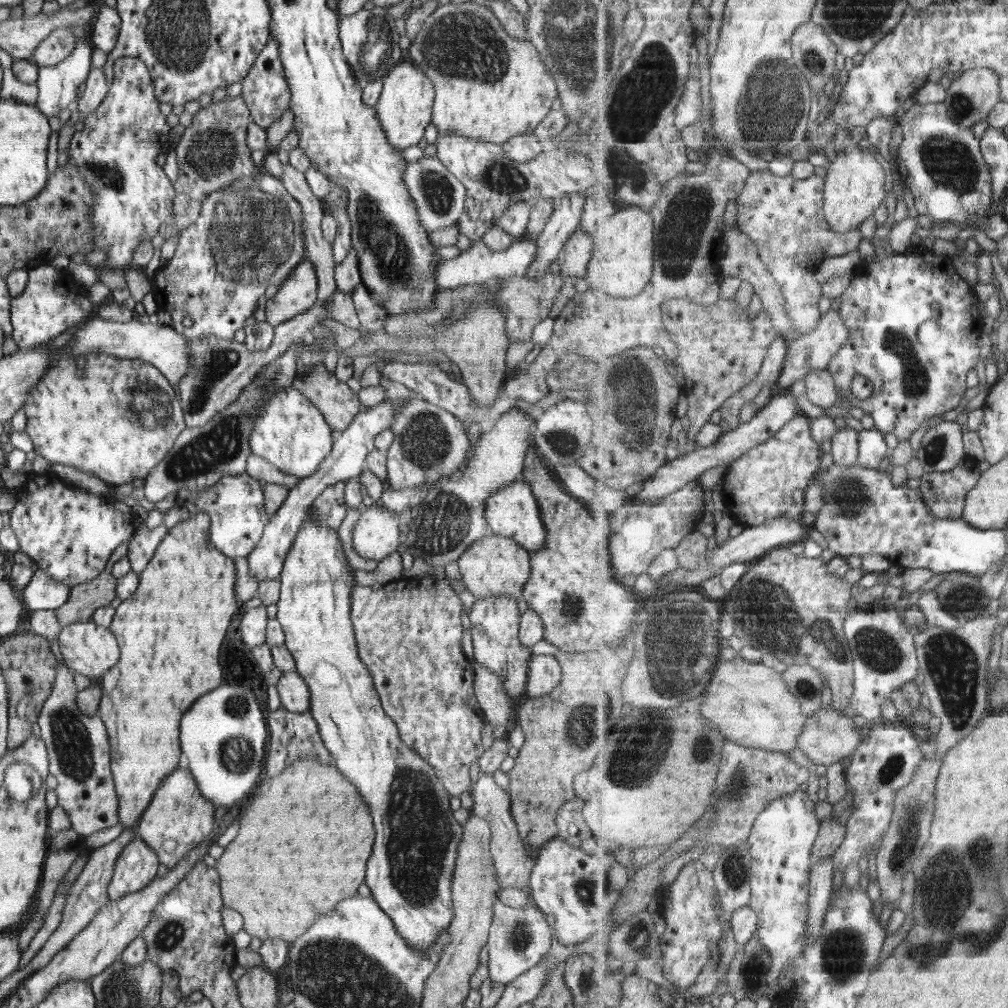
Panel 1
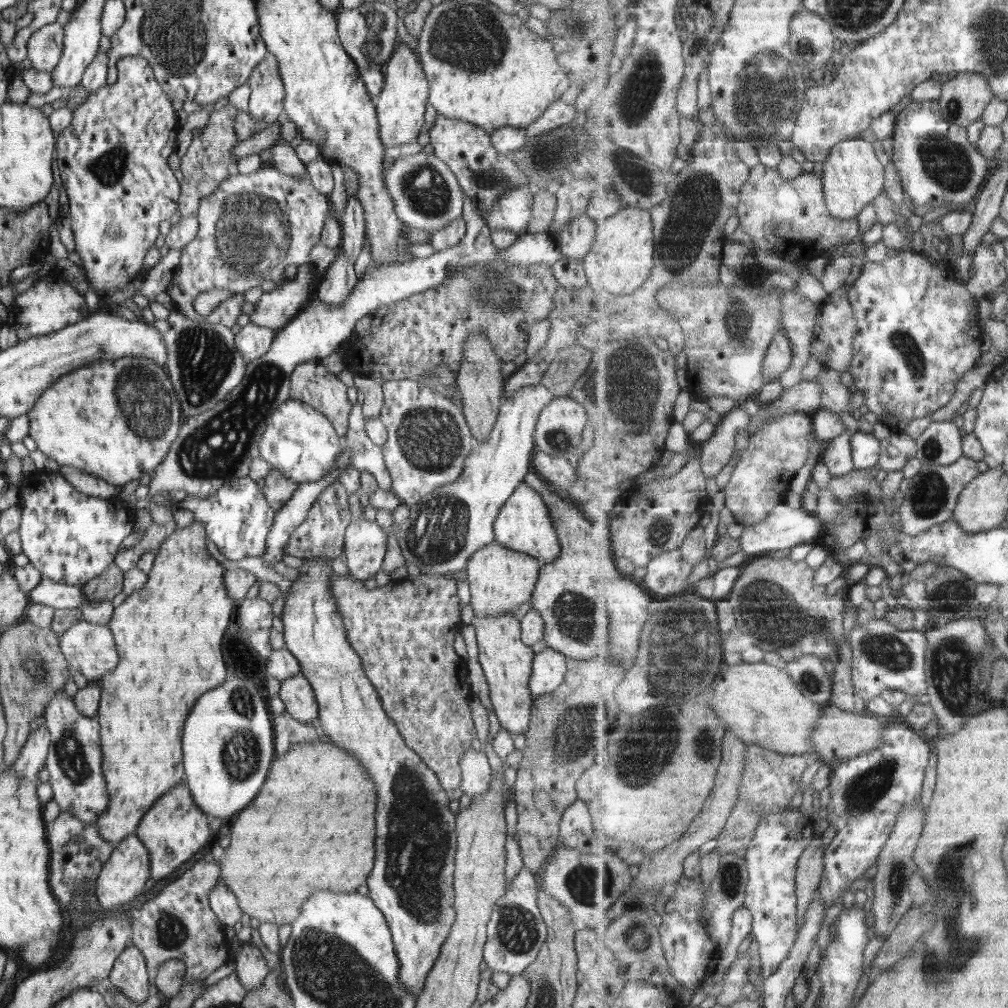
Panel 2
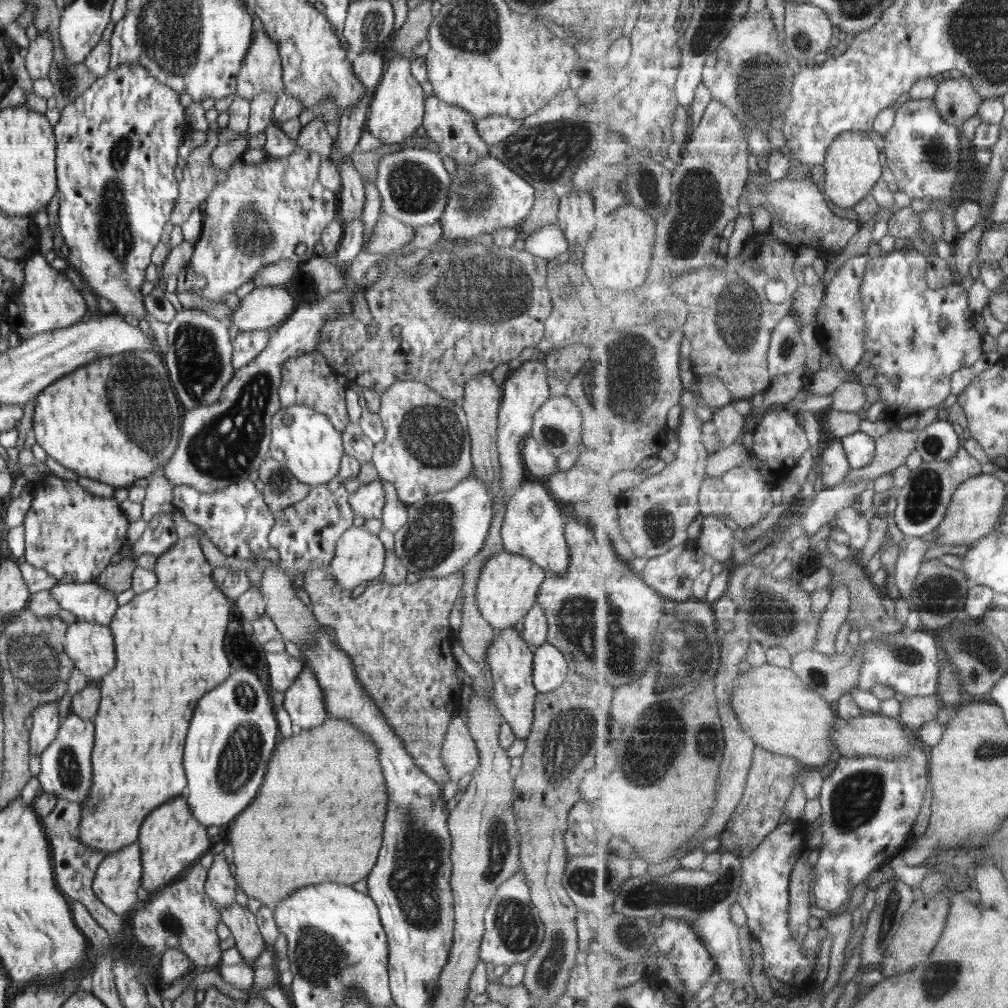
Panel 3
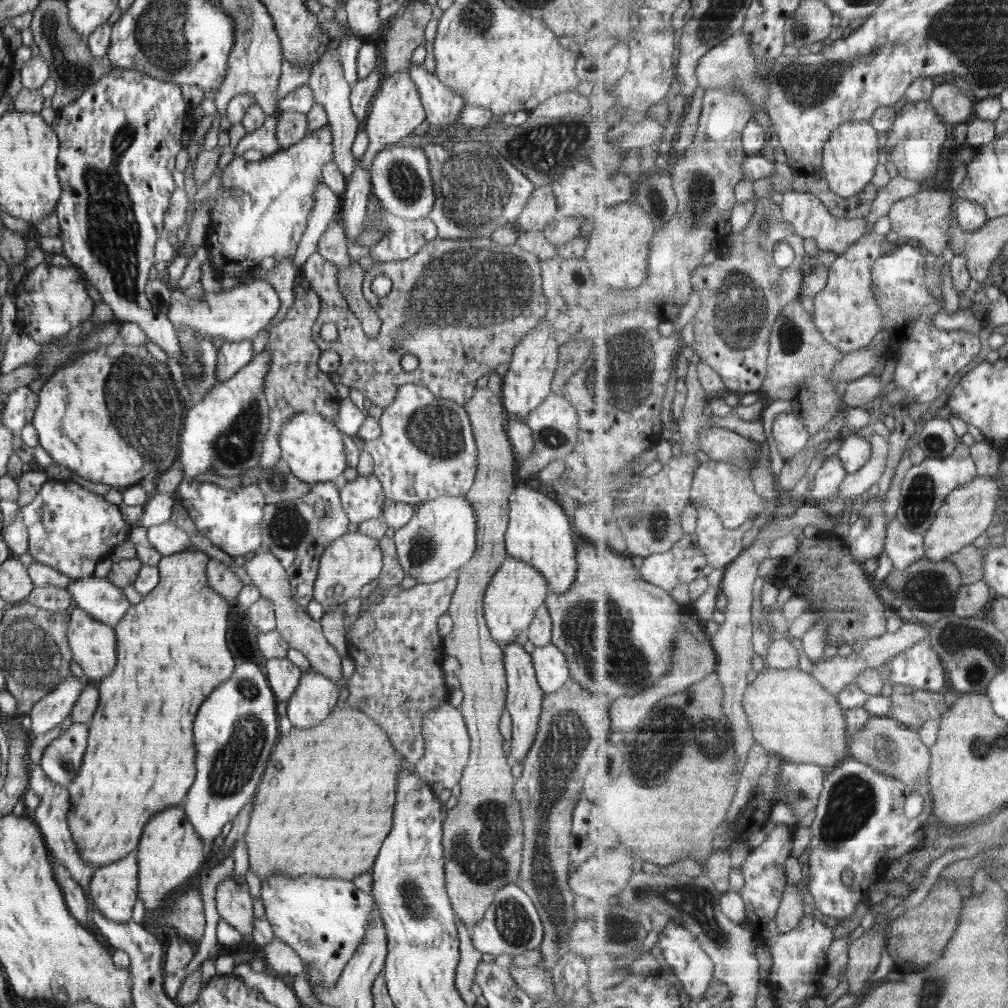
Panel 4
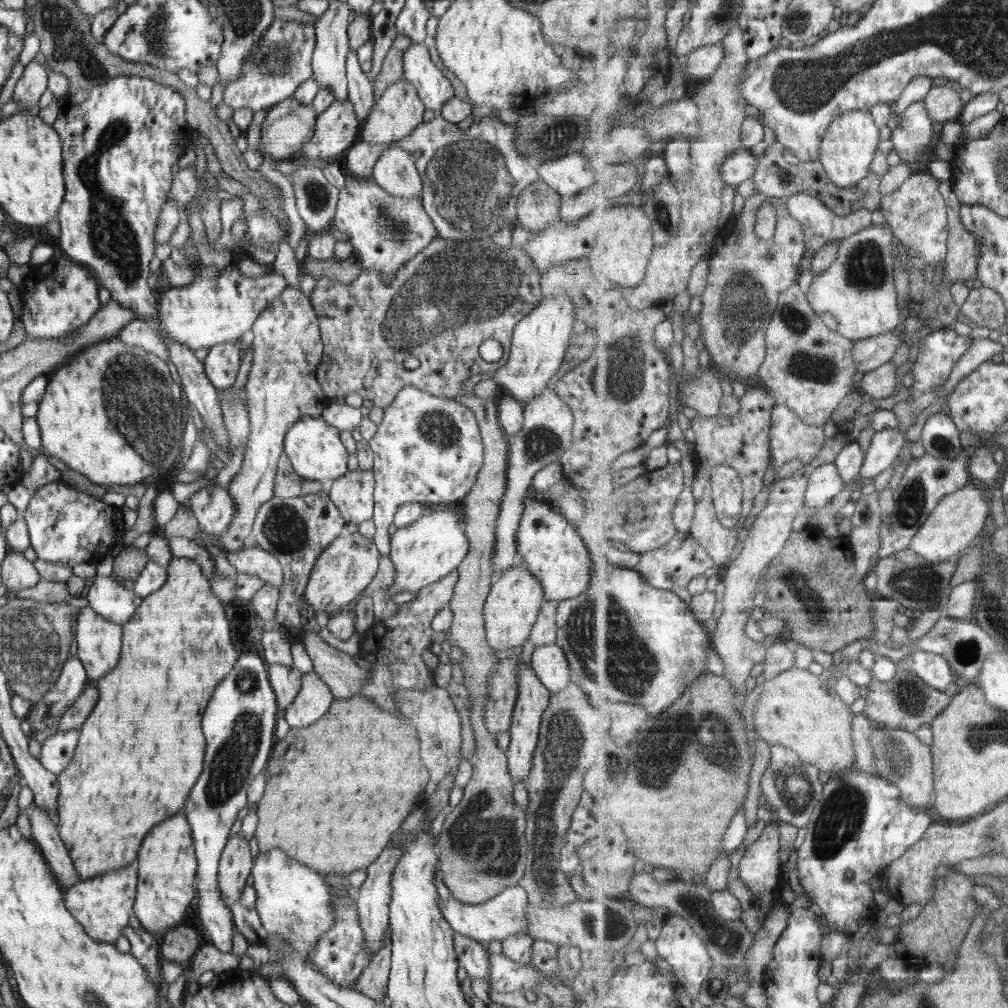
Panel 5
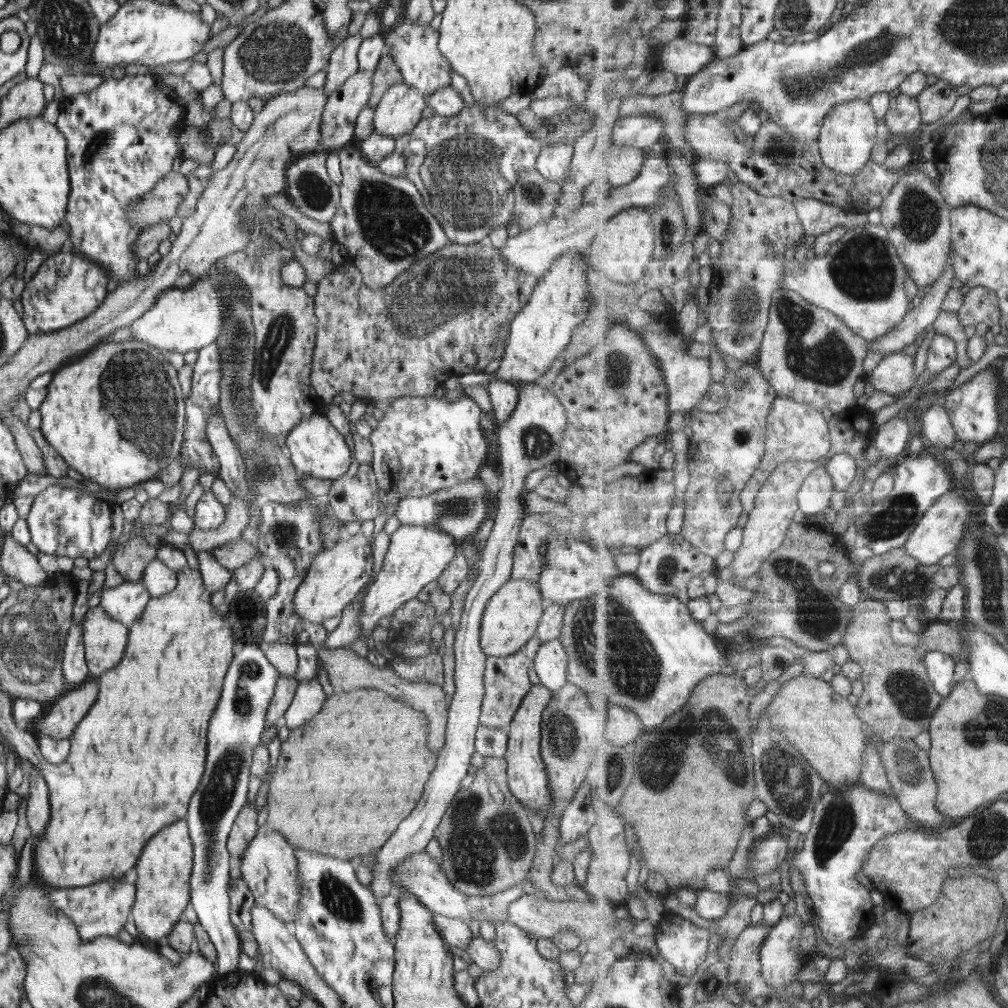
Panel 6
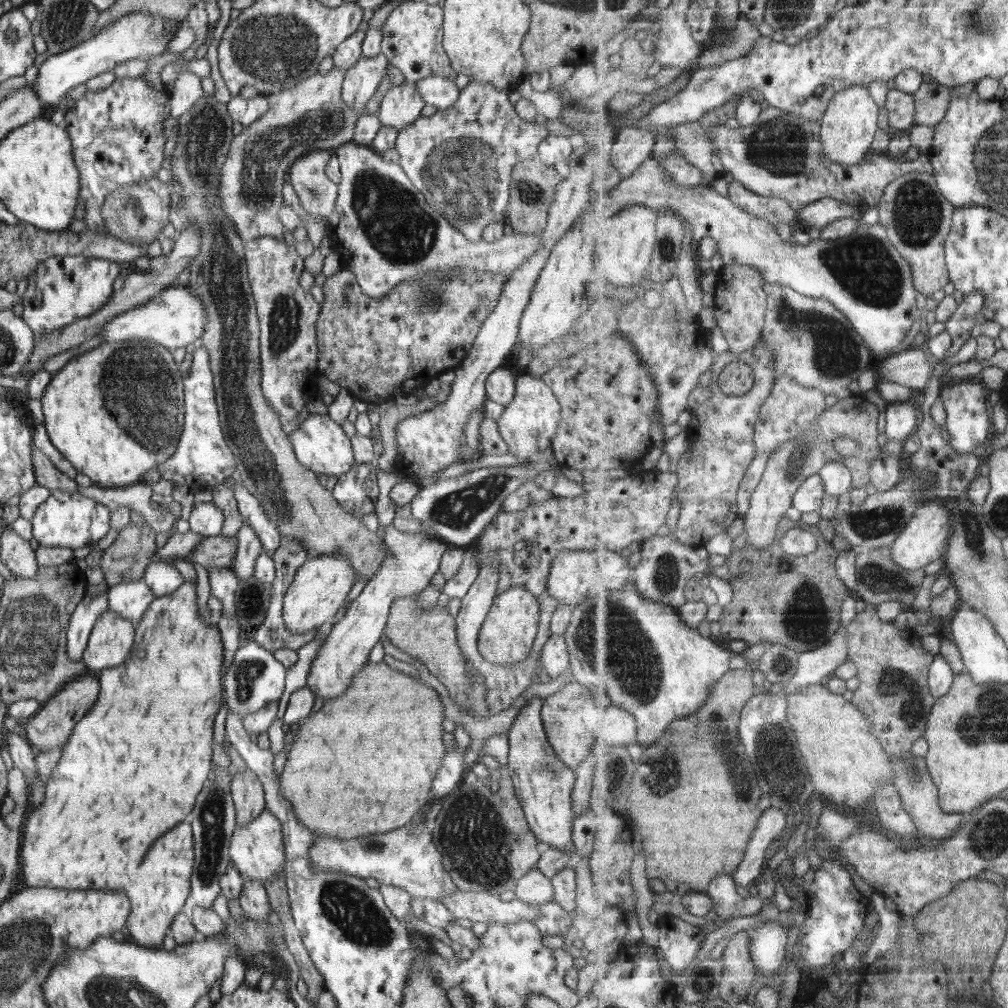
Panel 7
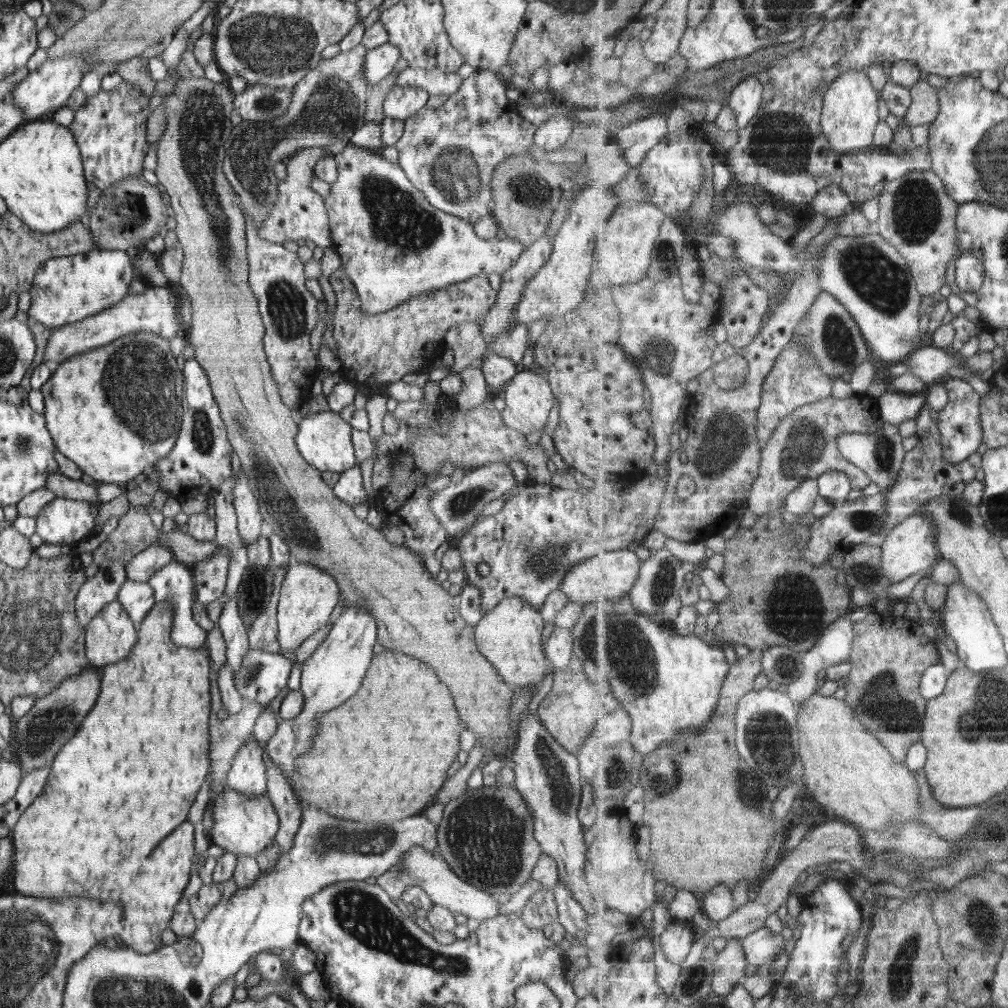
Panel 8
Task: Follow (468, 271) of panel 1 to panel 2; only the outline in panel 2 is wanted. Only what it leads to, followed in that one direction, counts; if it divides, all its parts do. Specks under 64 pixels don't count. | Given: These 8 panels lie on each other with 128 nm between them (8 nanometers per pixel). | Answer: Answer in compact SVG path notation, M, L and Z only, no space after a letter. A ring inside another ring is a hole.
M461 189L460 192L462 193L463 198L463 209L462 209L462 218L467 223L467 229L464 235L463 240L455 246L443 249L442 251L436 251L432 256L429 258L420 258L420 259L408 259L408 261L396 263L394 265L380 265L380 266L370 266L368 269L366 269L366 273L362 275L362 279L360 281L357 281L356 285L354 285L354 289L352 289L352 293L348 294L350 297L346 297L340 305L334 305L330 303L330 305L326 305L324 301L320 301L318 299L318 296L315 295L315 293L312 294L309 302L304 306L304 310L300 311L298 315L296 315L286 326L283 326L281 329L277 331L276 336L274 337L274 340L272 341L272 344L270 345L270 348L268 349L268 352L266 354L263 354L260 358L257 358L256 361L249 362L248 365L246 365L246 371L244 371L244 377L242 378L241 384L238 384L238 387L234 388L230 393L228 393L228 396L224 398L223 401L220 401L220 403L216 404L213 409L210 409L209 411L204 411L202 414L199 414L198 416L187 416L186 421L181 425L179 434L176 437L176 440L172 443L172 446L170 447L170 450L168 451L167 457L155 468L153 472L153 476L151 478L151 482L149 484L149 493L148 496L144 500L137 501L136 503L127 502L127 506L131 508L132 514L136 515L136 512L140 509L143 509L145 507L149 506L149 503L152 501L152 497L156 495L156 493L160 493L162 491L168 491L172 492L176 495L182 495L182 496L194 496L194 497L204 497L209 496L210 490L208 488L208 482L210 480L220 480L220 482L227 482L232 480L232 478L242 478L249 474L250 470L250 464L256 460L256 458L260 458L260 449L258 446L261 444L262 436L264 434L264 430L267 428L267 422L269 417L279 408L280 404L283 402L286 402L290 396L289 392L289 379L290 375L294 372L294 369L296 368L296 365L299 365L300 363L306 363L307 361L313 360L313 359L323 359L325 356L329 356L332 352L338 350L343 346L346 338L350 336L352 332L354 332L355 324L360 320L364 315L372 315L373 312L378 309L378 307L384 306L384 305L391 305L392 303L395 303L396 301L399 301L400 299L405 299L406 297L409 297L413 294L421 293L422 291L428 290L430 288L436 287L436 285L440 285L440 283L443 282L444 276L450 276L452 273L458 273L459 266L461 268L464 267L474 267L475 264L484 264L484 270L488 270L490 267L496 270L506 270L507 268L513 268L513 266L530 266L530 265L548 265L550 268L552 268L552 265L559 260L563 258L563 253L561 250L561 245L559 242L552 236L551 232L543 232L543 233L528 233L525 232L524 234L520 234L517 237L516 242L512 244L509 248L506 248L504 250L497 249L493 246L491 242L489 242L489 227L485 223L484 218L480 217L478 213L476 212L474 208L474 204L470 200L470 198L465 194L464 189Z

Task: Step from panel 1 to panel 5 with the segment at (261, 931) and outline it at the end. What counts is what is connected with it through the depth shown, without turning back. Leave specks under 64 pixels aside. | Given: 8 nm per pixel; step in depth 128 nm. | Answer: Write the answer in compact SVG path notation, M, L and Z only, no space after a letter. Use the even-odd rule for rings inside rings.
M356 694L345 699L334 698L322 718L308 727L295 727L286 740L286 750L280 748L280 740L273 746L268 760L264 798L257 804L258 824L254 836L259 852L264 854L280 846L288 856L322 875L349 875L360 868L368 868L381 856L392 834L408 818L410 810L416 808L430 780L430 773L420 758L417 728L404 715L385 712L366 695Z

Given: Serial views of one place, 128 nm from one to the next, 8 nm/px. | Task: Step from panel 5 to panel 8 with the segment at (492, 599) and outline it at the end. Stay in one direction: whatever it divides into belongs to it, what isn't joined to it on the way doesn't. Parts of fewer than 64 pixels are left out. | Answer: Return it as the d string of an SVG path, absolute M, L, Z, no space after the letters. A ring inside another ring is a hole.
M517 597L506 598L477 623L475 644L478 651L500 673L503 681L513 689L534 688L548 674L545 668L547 657L542 650L544 629L545 621L531 605Z

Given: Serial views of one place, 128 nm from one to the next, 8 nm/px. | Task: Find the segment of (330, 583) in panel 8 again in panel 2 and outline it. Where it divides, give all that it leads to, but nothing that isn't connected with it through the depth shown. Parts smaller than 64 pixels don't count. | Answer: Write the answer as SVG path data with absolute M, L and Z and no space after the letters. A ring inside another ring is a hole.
M362 517L353 520L344 537L344 556L349 578L362 582L374 579L382 570L388 546L388 536L376 519Z

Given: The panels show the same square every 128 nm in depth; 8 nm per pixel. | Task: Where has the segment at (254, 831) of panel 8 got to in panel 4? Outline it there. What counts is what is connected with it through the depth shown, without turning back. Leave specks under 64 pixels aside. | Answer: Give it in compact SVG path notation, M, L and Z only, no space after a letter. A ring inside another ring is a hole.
M272 875L261 882L261 899L264 904L266 918L272 926L275 938L282 940L300 955L304 961L304 972L309 980L312 994L320 1002L314 992L316 985L323 984L325 987L334 986L346 963L362 943L362 937L366 933L366 927L370 925L370 909L375 904L373 895L366 894L355 888L352 881L337 878L322 878L316 875L286 877L286 875Z

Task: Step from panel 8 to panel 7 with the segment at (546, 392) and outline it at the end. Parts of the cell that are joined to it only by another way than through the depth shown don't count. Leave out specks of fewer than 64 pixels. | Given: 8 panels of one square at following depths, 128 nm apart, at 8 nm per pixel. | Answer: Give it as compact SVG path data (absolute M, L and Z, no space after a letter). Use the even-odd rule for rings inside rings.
M529 373L518 376L514 397L496 420L500 437L508 445L508 452L530 462L537 454L552 446L552 439L556 435L558 421L560 421L560 407L552 390L541 378L533 377Z

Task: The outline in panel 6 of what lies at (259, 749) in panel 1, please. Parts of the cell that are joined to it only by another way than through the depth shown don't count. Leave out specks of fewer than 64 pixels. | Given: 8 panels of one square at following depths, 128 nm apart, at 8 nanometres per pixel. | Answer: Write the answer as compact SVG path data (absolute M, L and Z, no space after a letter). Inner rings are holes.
M246 644L228 667L228 672L223 680L222 692L216 704L216 712L209 723L207 736L206 770L190 800L186 813L187 827L193 844L193 869L190 877L190 900L192 908L196 911L198 923L204 927L215 946L218 960L216 967L220 975L232 974L238 971L238 958L240 958L241 941L239 932L230 920L230 896L228 883L230 882L230 854L228 852L228 838L234 821L242 807L246 804L248 784L250 780L250 766L253 760L254 749L261 743L261 734L266 728L265 715L274 696L276 682L281 672L268 661L263 652L262 645Z

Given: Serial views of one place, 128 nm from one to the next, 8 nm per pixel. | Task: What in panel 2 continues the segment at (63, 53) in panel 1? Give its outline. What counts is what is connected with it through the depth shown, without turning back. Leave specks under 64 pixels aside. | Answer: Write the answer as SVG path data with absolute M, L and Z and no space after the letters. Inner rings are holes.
M57 21L42 26L28 38L26 64L36 70L51 72L61 59L64 26Z

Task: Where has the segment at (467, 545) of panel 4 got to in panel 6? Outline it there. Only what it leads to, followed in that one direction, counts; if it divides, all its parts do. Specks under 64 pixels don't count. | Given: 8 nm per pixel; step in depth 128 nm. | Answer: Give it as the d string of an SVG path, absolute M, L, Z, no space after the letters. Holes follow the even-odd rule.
M433 522L418 525L401 525L394 531L394 533L390 535L389 547L386 551L384 563L382 564L378 578L376 578L376 582L369 586L368 594L366 594L365 598L363 598L362 602L359 604L358 619L359 628L362 630L362 637L344 648L350 648L353 654L366 658L372 646L371 635L374 629L379 625L385 624L386 619L392 617L394 612L405 604L405 602L416 599L418 593L426 584L437 580L442 574L442 571L448 566L448 563L452 562L457 550L458 542L454 540L450 534L446 534L444 530L435 526Z

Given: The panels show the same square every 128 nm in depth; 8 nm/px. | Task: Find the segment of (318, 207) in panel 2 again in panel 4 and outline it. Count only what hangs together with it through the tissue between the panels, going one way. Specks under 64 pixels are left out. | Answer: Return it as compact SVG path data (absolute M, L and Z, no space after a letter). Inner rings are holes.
M331 125L322 126L288 149L279 150L272 157L262 158L259 162L247 162L244 157L235 157L223 170L221 181L224 189L216 195L216 206L210 214L210 230L205 247L208 259L212 262L216 278L241 278L253 270L266 257L282 260L296 255L304 229L308 225L308 213L312 211L312 193L317 182L322 182L323 167L334 160L333 133ZM227 187L242 189L244 194L233 196Z

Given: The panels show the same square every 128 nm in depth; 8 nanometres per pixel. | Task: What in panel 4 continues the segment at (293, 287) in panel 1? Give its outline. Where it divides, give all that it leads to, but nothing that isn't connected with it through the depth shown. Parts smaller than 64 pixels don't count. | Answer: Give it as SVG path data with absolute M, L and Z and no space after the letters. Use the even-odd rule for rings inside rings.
M263 279L238 283L220 292L205 292L201 300L192 299L181 291L171 292L168 318L175 328L190 328L202 336L240 342L253 339L274 318L280 308L280 299L272 285Z

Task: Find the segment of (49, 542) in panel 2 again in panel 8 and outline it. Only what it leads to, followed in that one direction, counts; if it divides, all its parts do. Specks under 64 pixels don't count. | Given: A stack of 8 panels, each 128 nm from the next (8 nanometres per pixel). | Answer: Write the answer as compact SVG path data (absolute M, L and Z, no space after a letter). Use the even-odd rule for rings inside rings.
M56 497L35 517L35 532L43 543L75 546L94 532L99 509L88 500Z

